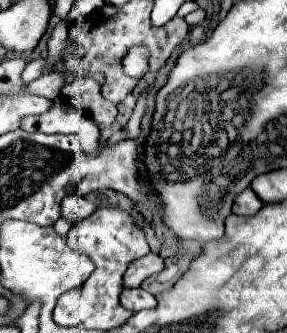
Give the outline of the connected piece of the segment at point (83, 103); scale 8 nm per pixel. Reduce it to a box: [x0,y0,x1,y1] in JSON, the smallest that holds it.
[60,78,116,126]

